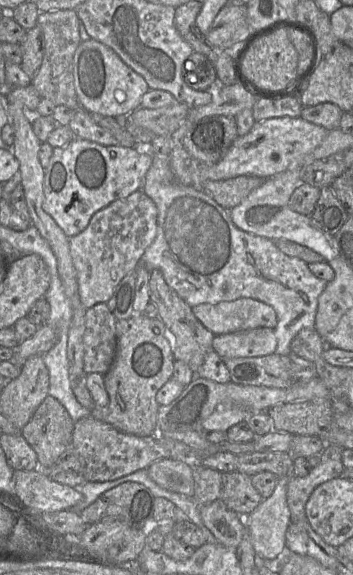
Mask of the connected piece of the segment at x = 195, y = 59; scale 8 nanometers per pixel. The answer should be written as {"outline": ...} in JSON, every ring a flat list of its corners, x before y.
{"outline":[[193,52,182,65,182,77,196,91,213,90,218,83,214,65,203,54]]}

